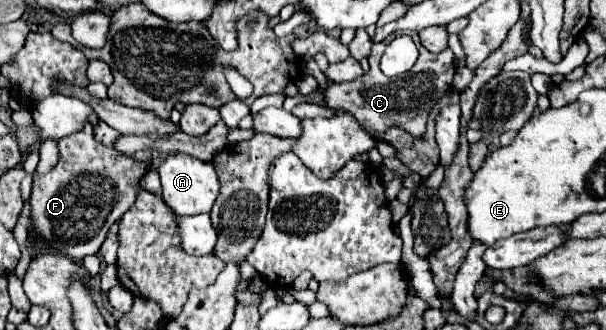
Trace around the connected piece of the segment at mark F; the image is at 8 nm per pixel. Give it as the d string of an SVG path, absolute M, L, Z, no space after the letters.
M85 125L79 133L73 133L61 141L57 141L59 149L59 161L57 165L45 173L33 177L33 189L31 189L31 209L33 209L33 241L43 239L49 241L51 247L63 255L71 255L71 259L83 259L85 255L95 255L105 241L107 231L111 225L123 217L123 213L133 205L137 191L139 191L139 179L149 171L149 163L135 161L129 155L121 155L111 147L105 147L95 141L93 137L93 125Z

